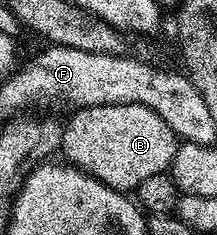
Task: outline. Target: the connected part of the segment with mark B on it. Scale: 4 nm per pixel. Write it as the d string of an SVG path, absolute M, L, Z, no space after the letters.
M85 105L77 108L76 113L69 121L63 122L64 134L60 140L59 152L64 153L63 160L69 165L75 165L82 172L97 177L102 183L106 183L112 189L121 191L139 190L150 175L168 173L172 168L172 160L176 154L178 138L166 123L150 107L141 105Z

